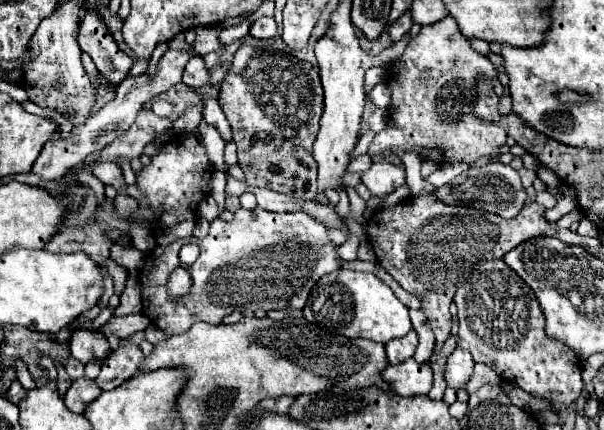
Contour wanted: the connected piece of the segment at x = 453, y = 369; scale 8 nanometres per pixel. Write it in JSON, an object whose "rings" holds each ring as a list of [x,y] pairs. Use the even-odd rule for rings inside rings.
{"rings":[[[455,348],[455,352],[449,356],[447,366],[445,366],[445,382],[449,388],[453,390],[461,390],[465,388],[465,384],[469,382],[471,374],[473,374],[473,358],[467,350]]]}

